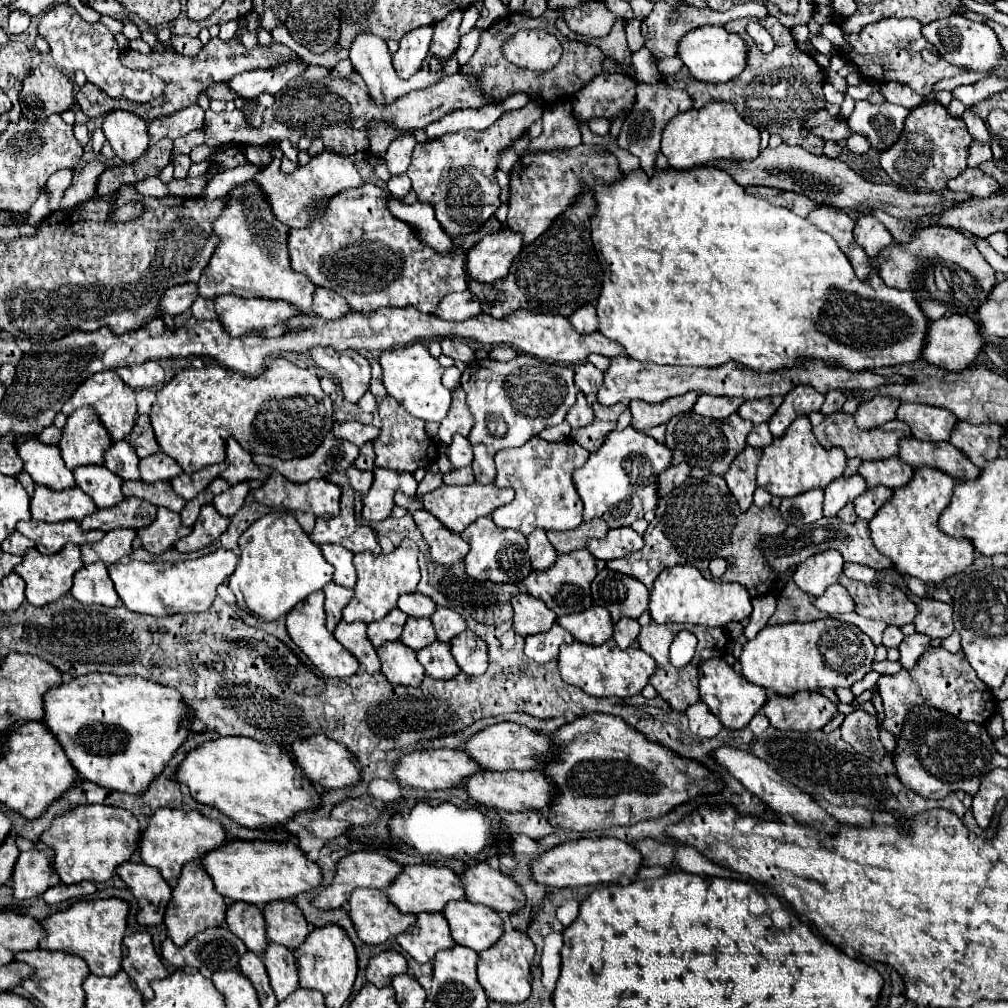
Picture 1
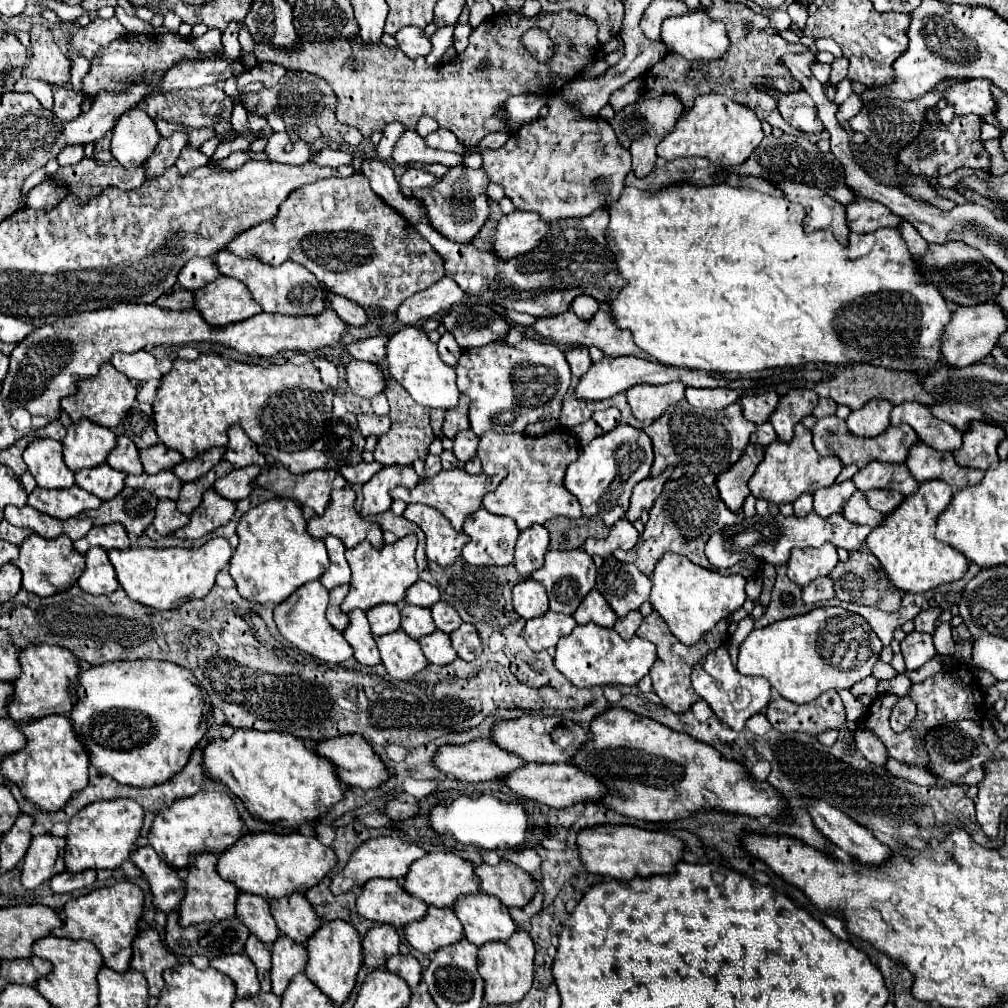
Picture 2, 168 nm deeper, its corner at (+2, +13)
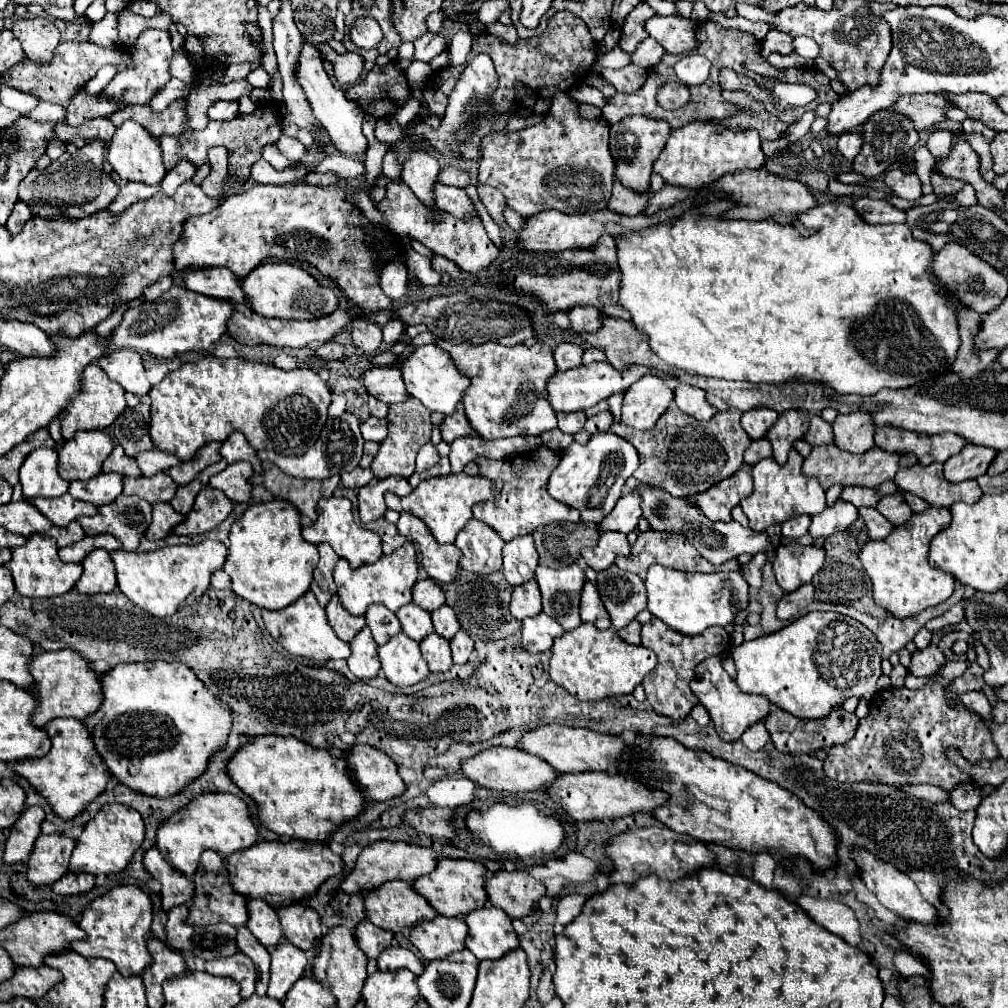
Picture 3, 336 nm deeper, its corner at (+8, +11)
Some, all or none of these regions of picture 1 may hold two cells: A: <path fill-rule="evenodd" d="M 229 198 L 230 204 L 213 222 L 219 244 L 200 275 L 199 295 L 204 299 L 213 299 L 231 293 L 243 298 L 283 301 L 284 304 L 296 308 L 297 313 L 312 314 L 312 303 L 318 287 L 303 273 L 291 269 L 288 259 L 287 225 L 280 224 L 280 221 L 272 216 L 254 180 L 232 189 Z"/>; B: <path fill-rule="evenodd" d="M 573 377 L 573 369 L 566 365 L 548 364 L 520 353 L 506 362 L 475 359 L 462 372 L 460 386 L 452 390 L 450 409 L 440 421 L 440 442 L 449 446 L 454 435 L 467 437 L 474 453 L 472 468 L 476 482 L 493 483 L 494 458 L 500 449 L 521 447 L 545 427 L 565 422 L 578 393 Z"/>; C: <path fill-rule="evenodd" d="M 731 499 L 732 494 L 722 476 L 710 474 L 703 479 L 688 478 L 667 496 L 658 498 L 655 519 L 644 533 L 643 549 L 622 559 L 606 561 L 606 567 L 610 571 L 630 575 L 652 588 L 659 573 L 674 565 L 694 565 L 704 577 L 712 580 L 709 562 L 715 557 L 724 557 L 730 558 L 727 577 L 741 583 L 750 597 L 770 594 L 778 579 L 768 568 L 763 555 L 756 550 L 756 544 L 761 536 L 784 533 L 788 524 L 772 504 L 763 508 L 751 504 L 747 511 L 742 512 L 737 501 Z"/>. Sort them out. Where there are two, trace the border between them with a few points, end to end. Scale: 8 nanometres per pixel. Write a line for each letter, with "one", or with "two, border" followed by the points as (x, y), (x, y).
A: one
B: two, border (460, 386), (465, 394), (466, 407), (473, 419), (472, 427), (467, 437)
C: one

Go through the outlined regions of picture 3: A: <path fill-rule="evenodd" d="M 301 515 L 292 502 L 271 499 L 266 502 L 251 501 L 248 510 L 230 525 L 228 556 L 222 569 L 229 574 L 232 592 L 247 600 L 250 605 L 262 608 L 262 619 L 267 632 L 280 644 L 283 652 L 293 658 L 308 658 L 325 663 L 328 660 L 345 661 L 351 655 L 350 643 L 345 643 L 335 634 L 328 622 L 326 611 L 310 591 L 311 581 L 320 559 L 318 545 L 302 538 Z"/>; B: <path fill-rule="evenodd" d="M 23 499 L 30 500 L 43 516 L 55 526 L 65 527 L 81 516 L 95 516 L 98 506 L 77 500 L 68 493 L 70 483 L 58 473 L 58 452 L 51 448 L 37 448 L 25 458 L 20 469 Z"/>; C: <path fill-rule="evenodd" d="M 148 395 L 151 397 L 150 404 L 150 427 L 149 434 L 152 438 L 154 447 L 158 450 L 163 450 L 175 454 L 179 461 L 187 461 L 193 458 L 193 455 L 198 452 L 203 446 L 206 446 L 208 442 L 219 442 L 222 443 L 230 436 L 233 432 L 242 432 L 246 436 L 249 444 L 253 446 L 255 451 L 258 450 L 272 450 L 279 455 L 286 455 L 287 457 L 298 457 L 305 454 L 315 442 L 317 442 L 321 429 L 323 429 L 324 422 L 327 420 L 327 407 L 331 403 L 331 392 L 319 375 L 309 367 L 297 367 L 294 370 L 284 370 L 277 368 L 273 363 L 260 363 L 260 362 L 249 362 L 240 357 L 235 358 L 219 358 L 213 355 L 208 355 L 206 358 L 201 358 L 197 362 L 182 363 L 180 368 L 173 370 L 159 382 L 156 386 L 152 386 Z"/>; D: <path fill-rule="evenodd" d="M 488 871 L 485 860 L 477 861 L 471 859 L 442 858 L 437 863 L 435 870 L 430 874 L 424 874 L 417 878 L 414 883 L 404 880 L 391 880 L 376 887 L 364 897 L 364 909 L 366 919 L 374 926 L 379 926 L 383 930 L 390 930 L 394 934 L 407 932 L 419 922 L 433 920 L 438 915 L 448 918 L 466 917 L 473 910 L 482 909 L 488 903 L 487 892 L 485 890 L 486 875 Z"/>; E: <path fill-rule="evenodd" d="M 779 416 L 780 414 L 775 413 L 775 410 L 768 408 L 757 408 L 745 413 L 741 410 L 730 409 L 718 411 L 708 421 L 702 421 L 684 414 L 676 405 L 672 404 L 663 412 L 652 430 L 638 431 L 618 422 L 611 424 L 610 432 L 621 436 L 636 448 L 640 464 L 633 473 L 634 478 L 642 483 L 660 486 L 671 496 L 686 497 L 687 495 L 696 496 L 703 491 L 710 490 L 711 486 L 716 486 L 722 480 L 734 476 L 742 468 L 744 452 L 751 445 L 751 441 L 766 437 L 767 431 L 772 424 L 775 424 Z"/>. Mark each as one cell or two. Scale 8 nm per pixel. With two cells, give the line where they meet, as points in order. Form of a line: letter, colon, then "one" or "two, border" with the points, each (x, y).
A: two, border (309, 591), (305, 591), (290, 604), (282, 608), (276, 610), (263, 609)
B: two, border (67, 493), (54, 497), (36, 496), (30, 500)
C: one
D: two, border (413, 883), (412, 886), (438, 914)
E: two, border (743, 413), (740, 416), (739, 423), (752, 440)

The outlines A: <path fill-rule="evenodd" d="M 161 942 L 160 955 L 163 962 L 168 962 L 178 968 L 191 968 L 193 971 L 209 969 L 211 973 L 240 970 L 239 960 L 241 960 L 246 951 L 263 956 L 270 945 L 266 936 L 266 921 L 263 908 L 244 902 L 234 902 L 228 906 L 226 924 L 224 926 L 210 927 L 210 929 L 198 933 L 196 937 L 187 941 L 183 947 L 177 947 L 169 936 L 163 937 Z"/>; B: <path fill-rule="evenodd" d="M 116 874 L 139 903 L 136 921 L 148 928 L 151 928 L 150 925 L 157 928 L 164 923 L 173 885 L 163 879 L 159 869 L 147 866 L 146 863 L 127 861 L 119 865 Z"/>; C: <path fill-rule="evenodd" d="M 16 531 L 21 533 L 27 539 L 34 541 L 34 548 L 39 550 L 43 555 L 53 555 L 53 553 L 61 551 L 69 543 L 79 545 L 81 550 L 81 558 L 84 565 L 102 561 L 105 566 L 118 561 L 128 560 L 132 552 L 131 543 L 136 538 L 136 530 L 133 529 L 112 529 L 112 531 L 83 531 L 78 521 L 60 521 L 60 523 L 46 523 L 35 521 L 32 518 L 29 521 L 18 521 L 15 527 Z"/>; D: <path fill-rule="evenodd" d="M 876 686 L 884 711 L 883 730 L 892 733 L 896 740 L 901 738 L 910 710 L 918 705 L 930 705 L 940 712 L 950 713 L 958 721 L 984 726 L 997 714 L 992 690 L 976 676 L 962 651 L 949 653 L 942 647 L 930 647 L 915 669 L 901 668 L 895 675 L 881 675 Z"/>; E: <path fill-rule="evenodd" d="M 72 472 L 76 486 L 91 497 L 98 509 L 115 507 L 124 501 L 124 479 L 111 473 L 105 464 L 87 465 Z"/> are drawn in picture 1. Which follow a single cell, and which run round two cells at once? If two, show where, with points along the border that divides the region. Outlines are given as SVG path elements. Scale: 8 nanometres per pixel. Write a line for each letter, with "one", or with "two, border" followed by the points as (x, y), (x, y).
A: two, border (224, 925), (237, 937), (248, 950)
B: one
C: two, border (105, 532), (98, 540), (84, 542), (79, 545)
D: one
E: one

